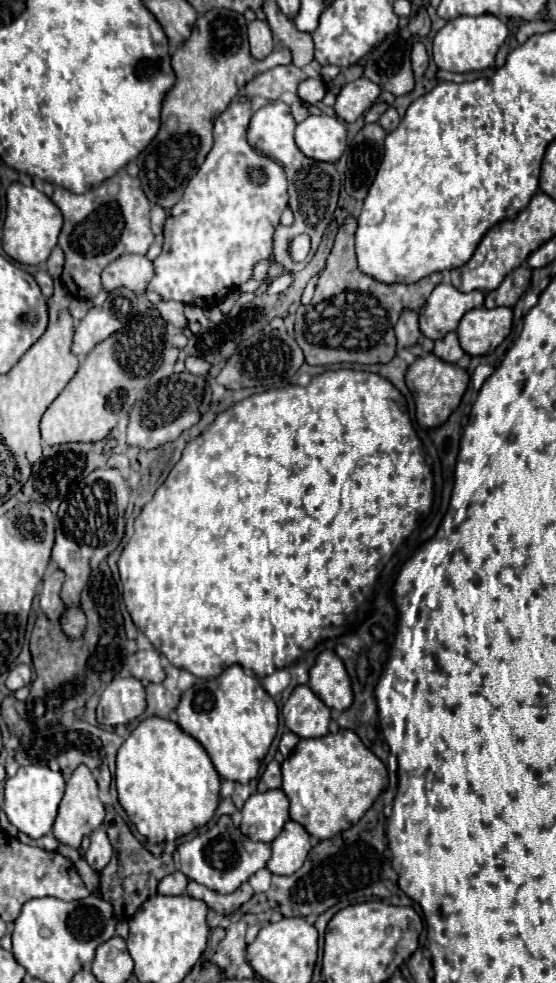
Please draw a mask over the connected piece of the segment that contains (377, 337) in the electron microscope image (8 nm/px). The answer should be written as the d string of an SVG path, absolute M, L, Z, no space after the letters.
M347 216L335 236L335 244L329 252L327 266L319 276L315 296L309 306L299 306L295 318L295 340L305 352L305 362L313 366L357 362L357 364L385 364L395 356L395 324L403 308L419 310L437 284L443 282L443 274L435 272L421 278L415 284L383 284L357 268L353 234L357 230L357 218Z

